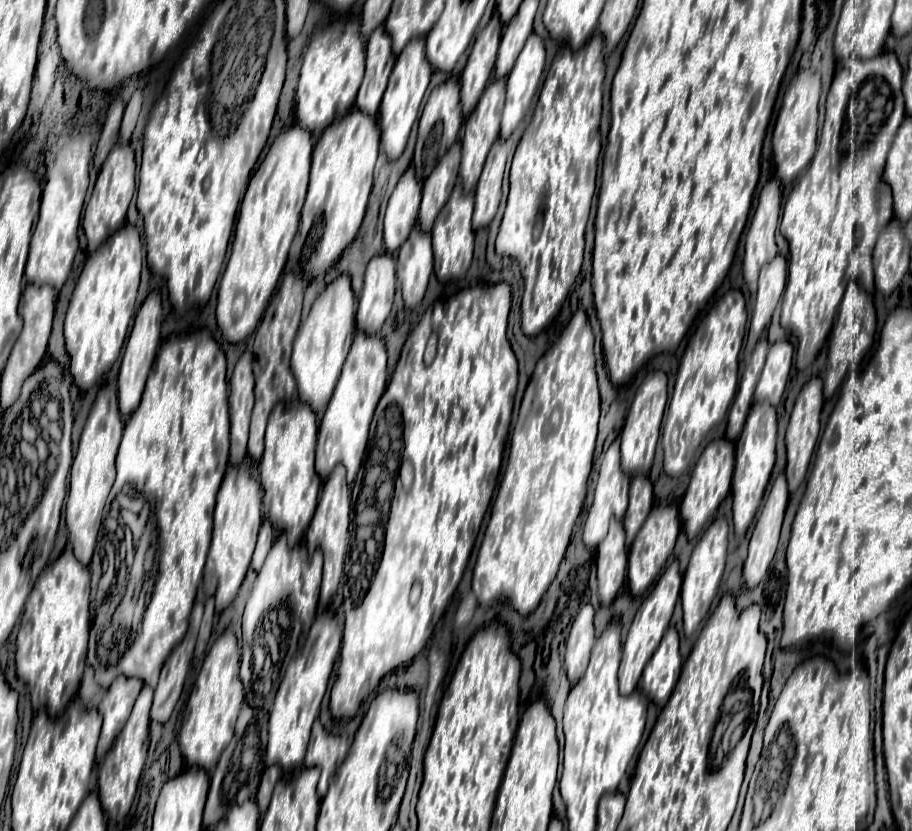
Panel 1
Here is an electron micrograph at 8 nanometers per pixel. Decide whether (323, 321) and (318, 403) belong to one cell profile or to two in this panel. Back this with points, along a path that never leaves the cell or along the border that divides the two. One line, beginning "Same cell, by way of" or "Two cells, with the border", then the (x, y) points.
Same cell, by way of (317, 362)

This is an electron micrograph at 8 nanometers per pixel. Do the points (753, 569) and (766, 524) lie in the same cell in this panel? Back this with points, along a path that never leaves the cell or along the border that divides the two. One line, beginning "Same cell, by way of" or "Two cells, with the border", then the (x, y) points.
Same cell, by way of (761, 547)

